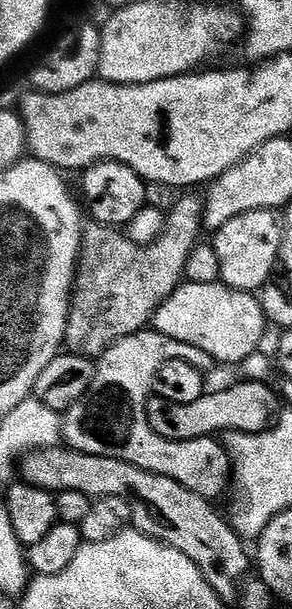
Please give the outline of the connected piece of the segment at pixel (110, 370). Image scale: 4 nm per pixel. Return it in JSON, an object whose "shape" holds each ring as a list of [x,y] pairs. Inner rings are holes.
{"shape":[[[144,329],[117,341],[103,355],[98,356],[93,385],[62,416],[62,442],[73,451],[89,453],[97,457],[113,457],[117,461],[125,461],[129,465],[137,465],[149,473],[157,473],[185,485],[193,493],[212,501],[219,501],[223,494],[228,494],[229,484],[233,479],[233,460],[227,448],[218,438],[194,439],[193,441],[169,441],[165,437],[157,437],[147,420],[147,402],[151,400],[155,389],[155,374],[165,361],[189,361],[200,369],[214,368],[216,361],[209,353],[201,353],[201,349],[193,349],[193,345],[185,345],[181,341],[173,341],[173,337],[165,337],[154,329]]]}

